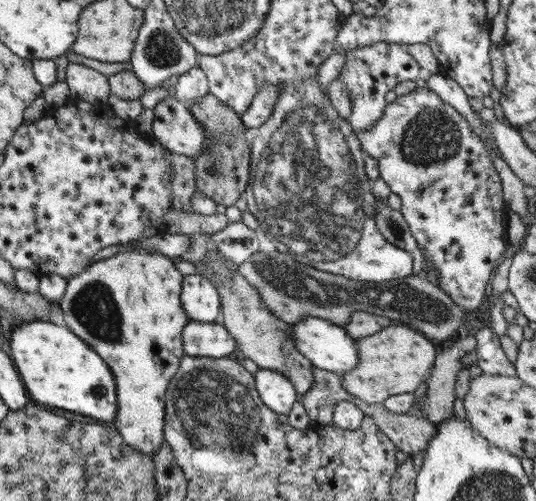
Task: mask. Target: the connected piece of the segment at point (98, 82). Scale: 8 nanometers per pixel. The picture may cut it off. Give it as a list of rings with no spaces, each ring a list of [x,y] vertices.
[[[68,62],[65,66],[64,81],[71,98],[78,97],[87,102],[105,102],[110,95],[108,78],[98,71],[79,63]]]

